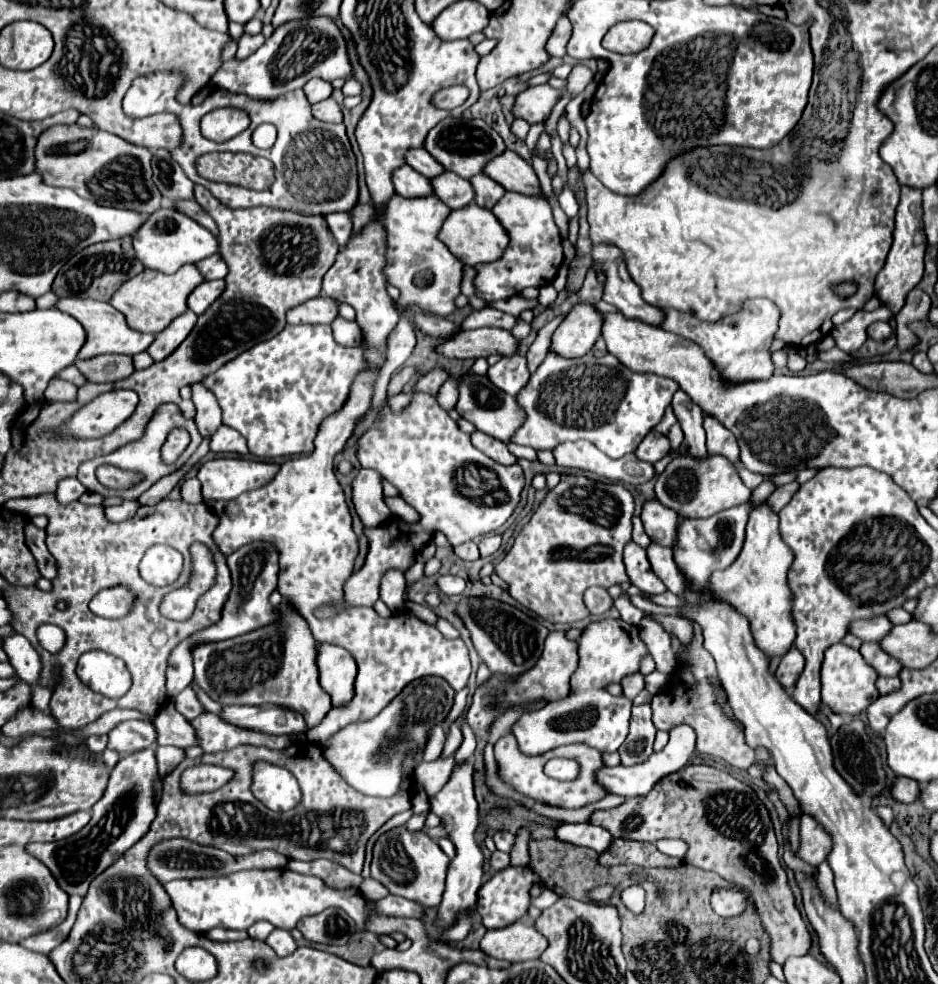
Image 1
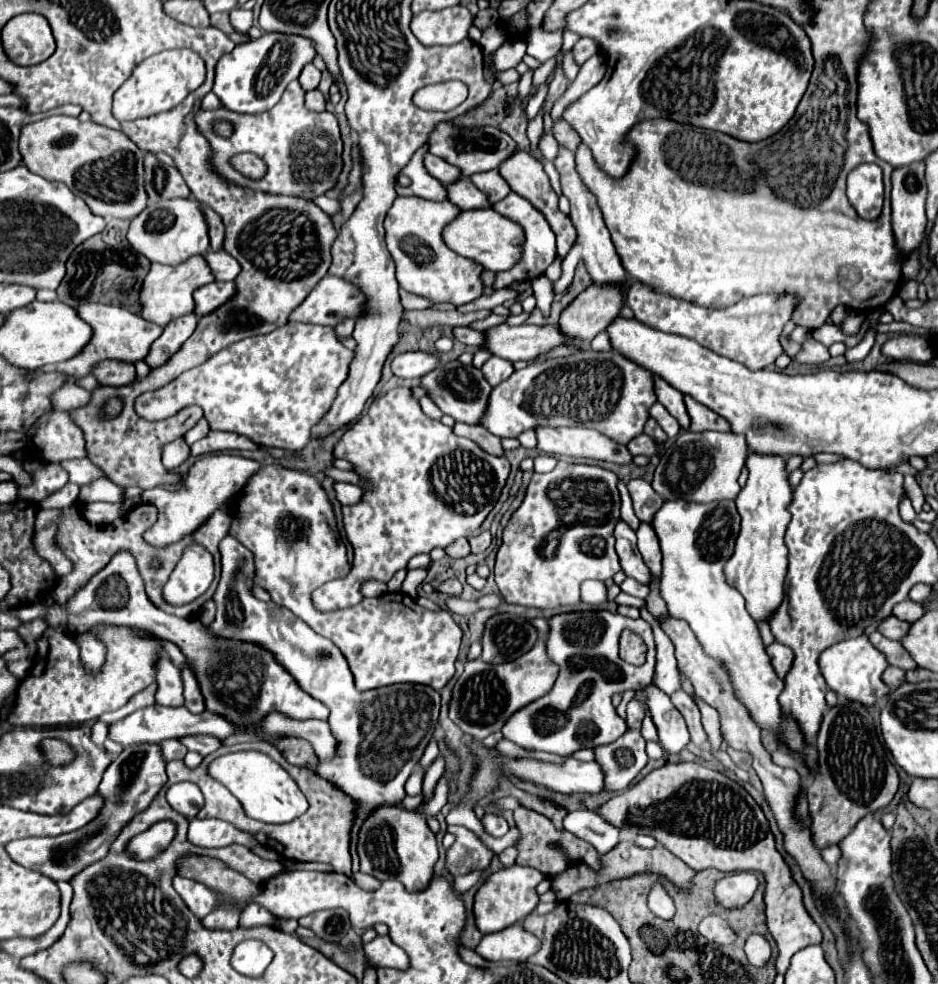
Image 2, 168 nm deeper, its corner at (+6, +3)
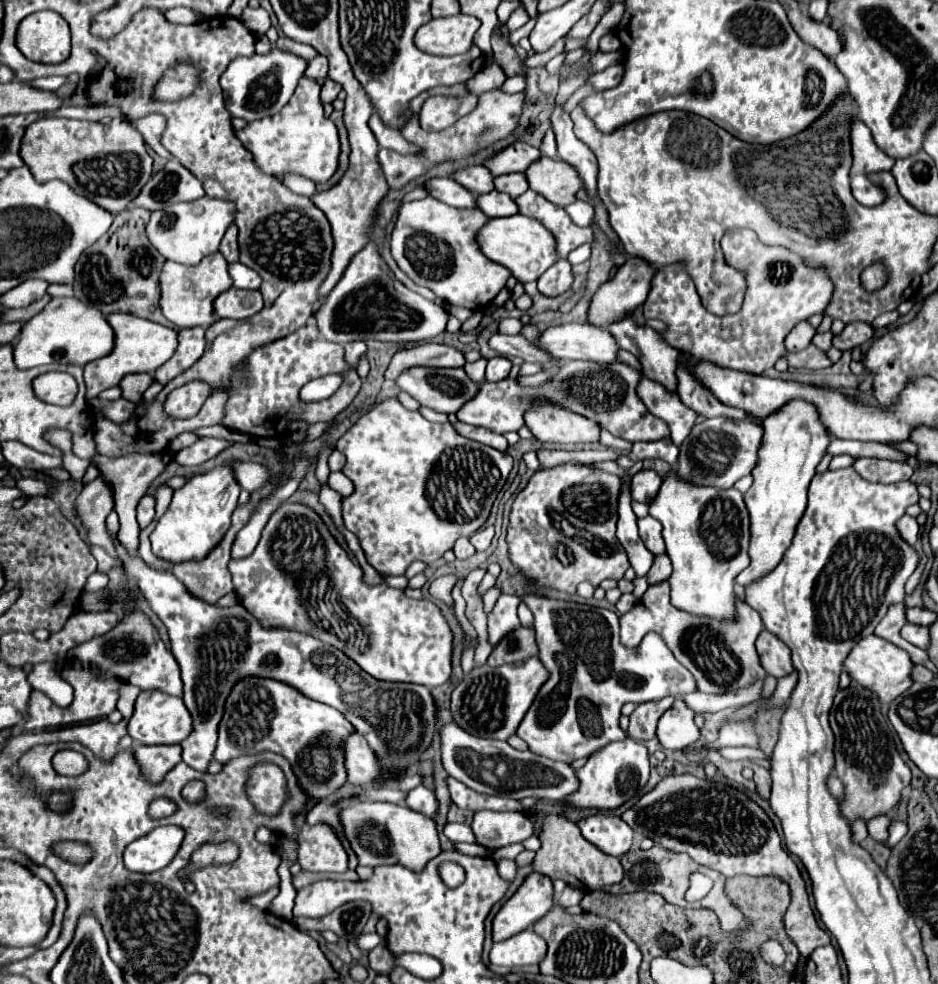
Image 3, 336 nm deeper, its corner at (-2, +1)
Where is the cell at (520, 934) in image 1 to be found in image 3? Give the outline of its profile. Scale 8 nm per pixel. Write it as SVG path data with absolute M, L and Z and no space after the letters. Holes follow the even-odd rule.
M525 929L511 939L495 943L489 959L493 965L503 967L523 967L523 965L537 965L543 961L547 953L547 943L539 937L533 929Z

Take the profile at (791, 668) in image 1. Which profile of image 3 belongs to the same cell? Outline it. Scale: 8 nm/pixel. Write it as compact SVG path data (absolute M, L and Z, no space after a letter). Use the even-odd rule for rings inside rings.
M763 629L763 633L759 633L759 637L755 641L755 647L757 647L757 653L759 653L761 665L763 665L763 669L767 669L769 675L785 677L793 671L791 651L773 633L767 633Z

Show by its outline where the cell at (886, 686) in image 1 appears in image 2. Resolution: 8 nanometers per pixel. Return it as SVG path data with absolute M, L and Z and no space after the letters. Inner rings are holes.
M887 667L887 671L881 675L883 683L887 683L887 687L891 689L899 687L899 683L903 683L903 677L905 677L905 671L899 667Z

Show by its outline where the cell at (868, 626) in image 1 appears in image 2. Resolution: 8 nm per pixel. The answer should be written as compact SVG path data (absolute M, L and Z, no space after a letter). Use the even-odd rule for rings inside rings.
M887 617L887 619L883 619L881 623L879 623L879 627L877 627L877 631L881 633L881 635L885 635L887 639L895 639L895 641L899 641L905 633L907 633L907 629L909 629L909 623L905 623L905 621L901 621L901 619L897 619L897 617Z

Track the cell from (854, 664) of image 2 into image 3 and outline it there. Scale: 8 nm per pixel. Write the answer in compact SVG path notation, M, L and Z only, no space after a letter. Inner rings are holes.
M867 635L863 637L853 651L849 653L849 657L845 659L845 667L851 675L853 681L857 681L859 685L871 689L873 693L877 693L877 697L881 699L881 703L891 703L895 697L899 697L901 693L905 693L911 685L911 671L913 671L913 661L911 657L905 653L905 649L899 649L897 645L877 637L877 635Z

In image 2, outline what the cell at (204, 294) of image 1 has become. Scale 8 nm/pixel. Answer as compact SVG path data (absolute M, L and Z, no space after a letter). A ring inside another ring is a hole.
M213 281L209 285L203 285L201 289L195 291L195 315L203 317L211 313L215 307L223 305L227 299L231 299L235 293L235 283L233 281Z

